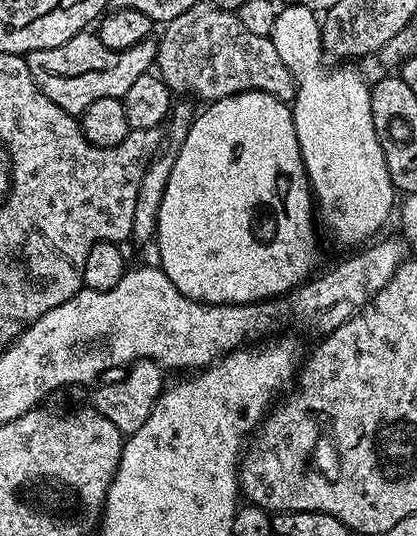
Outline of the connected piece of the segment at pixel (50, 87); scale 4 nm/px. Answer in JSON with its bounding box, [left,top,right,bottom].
[26,30,155,114]

